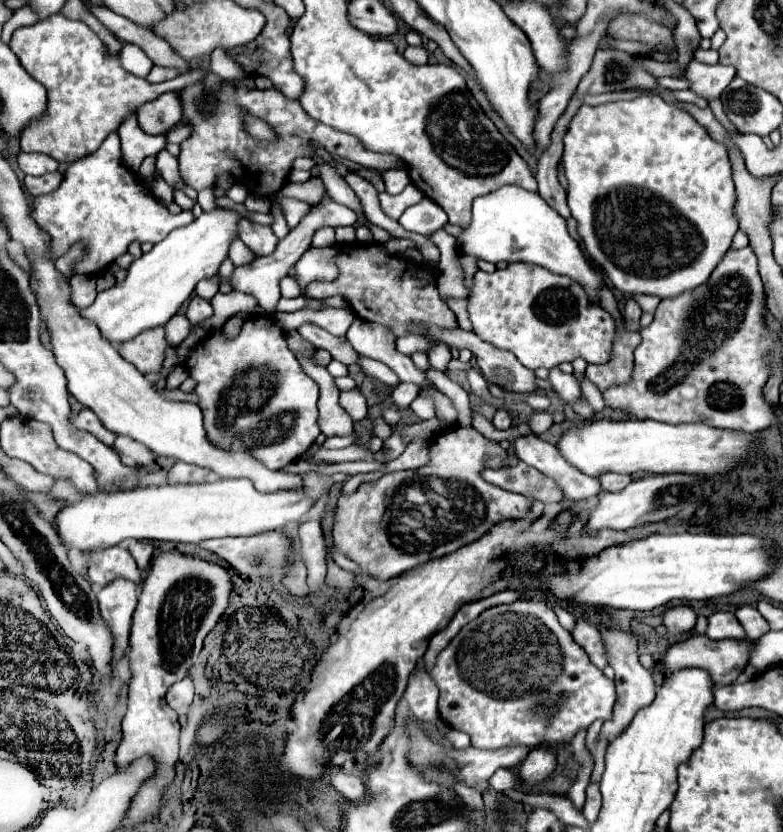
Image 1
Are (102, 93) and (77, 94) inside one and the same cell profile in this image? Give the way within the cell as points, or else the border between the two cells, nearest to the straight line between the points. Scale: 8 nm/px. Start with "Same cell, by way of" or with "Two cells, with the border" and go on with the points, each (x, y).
Same cell, by way of (92, 94)

